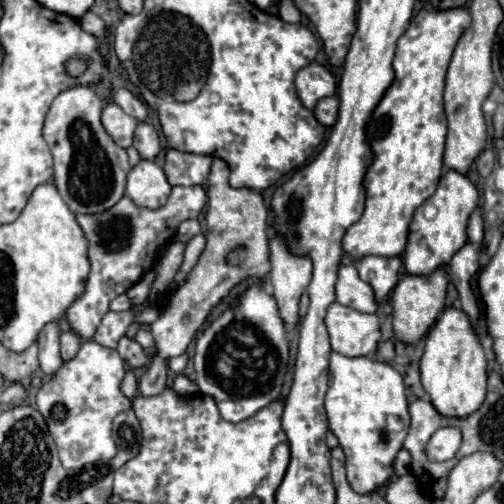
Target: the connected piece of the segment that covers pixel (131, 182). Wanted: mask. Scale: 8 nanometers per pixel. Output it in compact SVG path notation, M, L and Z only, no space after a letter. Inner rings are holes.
M140 160L128 174L126 196L140 208L162 208L170 190L164 170L152 160Z

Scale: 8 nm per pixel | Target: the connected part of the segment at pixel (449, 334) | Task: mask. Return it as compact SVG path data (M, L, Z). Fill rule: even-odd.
M450 306L436 320L426 336L426 350L420 360L422 386L442 416L464 418L480 408L486 396L486 356L466 312Z

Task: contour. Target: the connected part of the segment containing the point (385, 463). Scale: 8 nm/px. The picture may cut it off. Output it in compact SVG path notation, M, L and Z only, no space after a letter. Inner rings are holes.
M338 352L330 356L330 386L326 392L330 430L344 448L348 482L356 492L374 492L394 476L394 458L408 434L410 416L402 376L386 362L366 356L348 358Z

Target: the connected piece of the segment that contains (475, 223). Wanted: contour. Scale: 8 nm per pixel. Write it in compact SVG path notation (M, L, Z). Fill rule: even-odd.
M474 210L468 222L468 242L480 246L482 244L482 216L480 210Z

